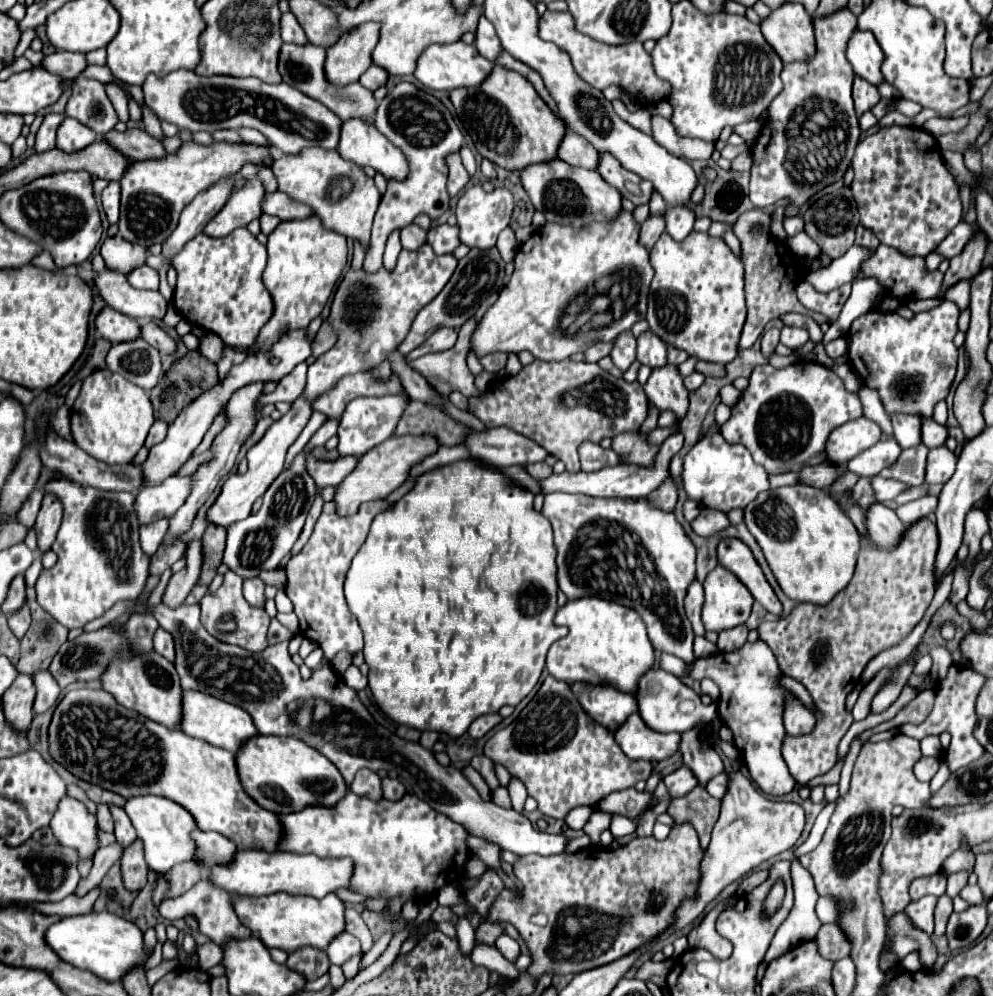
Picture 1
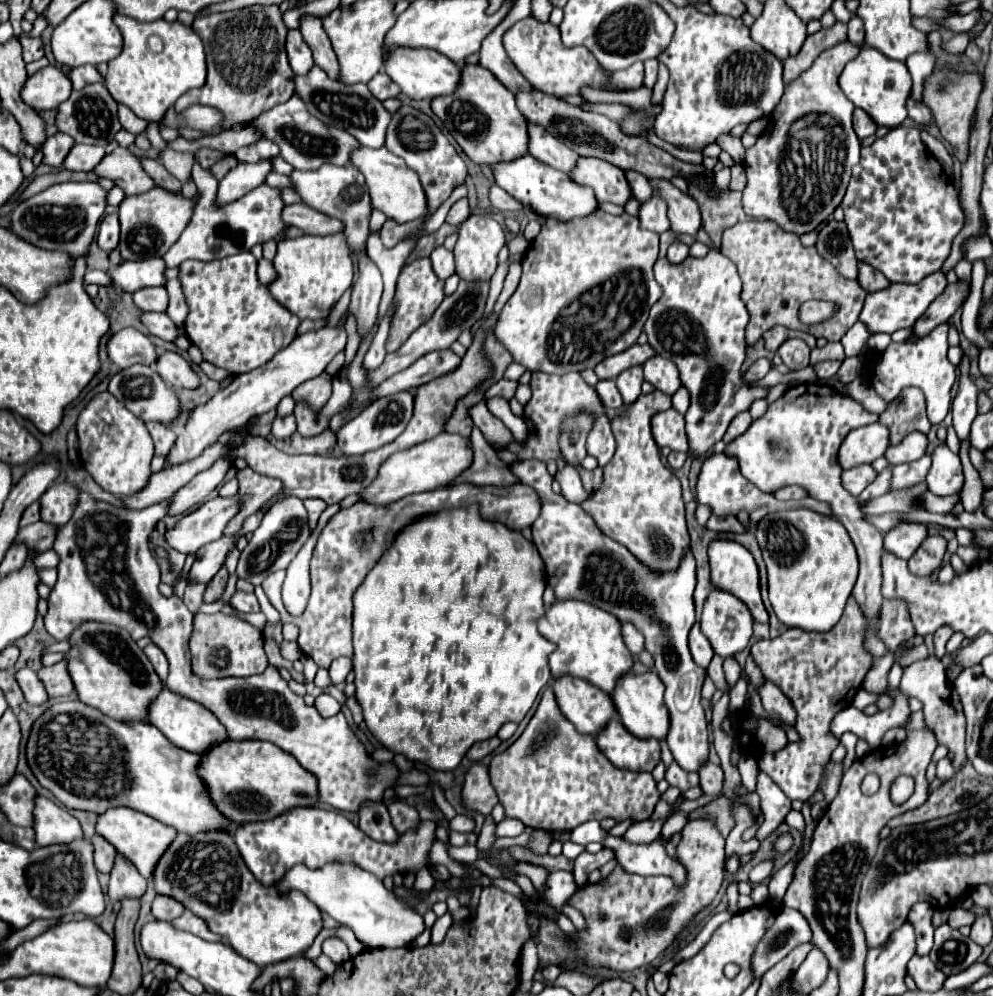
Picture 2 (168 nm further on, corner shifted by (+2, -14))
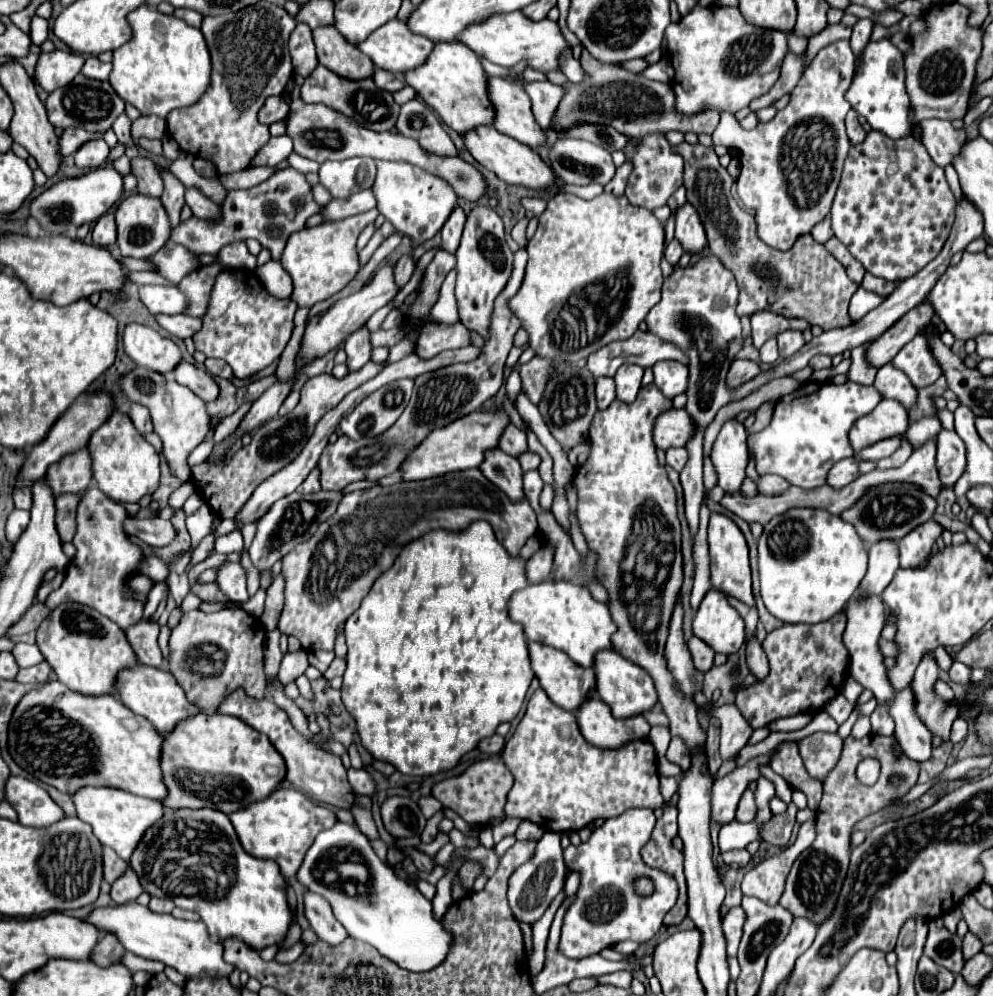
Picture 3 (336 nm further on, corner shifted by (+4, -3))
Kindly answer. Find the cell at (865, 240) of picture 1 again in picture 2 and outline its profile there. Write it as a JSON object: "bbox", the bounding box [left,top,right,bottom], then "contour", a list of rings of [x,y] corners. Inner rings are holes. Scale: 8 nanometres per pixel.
{"bbox":[858,262,888,292],"contour":[[[858,262],[858,282],[860,286],[864,286],[866,292],[872,292],[872,290],[882,290],[884,286],[888,286],[888,278],[884,278],[884,274],[876,268],[872,268],[870,264],[866,262]]]}

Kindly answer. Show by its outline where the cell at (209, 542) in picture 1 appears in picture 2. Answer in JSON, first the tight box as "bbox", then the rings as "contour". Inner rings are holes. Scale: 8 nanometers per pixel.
{"bbox":[204,566,228,602],"contour":[[[222,566],[222,568],[216,572],[216,576],[208,582],[206,592],[204,592],[204,602],[214,602],[214,600],[218,600],[220,594],[224,592],[226,580],[228,580],[228,572],[226,572],[226,568]]]}

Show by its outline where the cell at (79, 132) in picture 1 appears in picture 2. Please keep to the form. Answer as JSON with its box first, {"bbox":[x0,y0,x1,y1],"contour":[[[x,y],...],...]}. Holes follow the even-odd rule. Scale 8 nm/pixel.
{"bbox":[64,144,104,172],"contour":[[[74,144],[72,150],[68,152],[64,160],[64,168],[68,170],[82,170],[88,172],[92,170],[102,158],[104,158],[104,148],[102,146],[88,146],[88,144]]]}

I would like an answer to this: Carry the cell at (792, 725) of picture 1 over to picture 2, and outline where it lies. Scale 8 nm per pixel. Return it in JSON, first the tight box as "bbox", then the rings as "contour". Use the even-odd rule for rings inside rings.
{"bbox":[760,680,796,726],"contour":[[[766,680],[766,684],[760,688],[760,696],[762,696],[764,710],[772,718],[784,722],[786,726],[794,726],[796,724],[796,710],[792,706],[792,702],[788,702],[788,698],[782,694],[782,690],[776,684]]]}

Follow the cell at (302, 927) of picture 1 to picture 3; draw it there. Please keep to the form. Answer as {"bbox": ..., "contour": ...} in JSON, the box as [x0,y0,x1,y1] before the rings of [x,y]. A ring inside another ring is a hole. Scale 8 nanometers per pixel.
{"bbox":[130,809,292,949],"contour":[[[176,809],[166,811],[162,819],[158,819],[152,827],[146,829],[140,845],[134,849],[130,857],[130,867],[140,879],[140,885],[146,893],[160,899],[174,901],[176,907],[196,911],[208,933],[214,941],[222,941],[228,937],[238,937],[244,943],[250,943],[254,949],[264,949],[266,945],[280,943],[290,927],[292,913],[286,903],[286,881],[282,879],[278,865],[270,859],[256,859],[248,855],[238,835],[222,811],[216,809]]]}

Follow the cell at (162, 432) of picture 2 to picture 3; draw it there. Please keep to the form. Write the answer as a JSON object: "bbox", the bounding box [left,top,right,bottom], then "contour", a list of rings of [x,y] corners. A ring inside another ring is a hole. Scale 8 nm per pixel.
{"bbox":[128,403,152,433],"contour":[[[132,403],[130,411],[128,411],[128,417],[130,417],[130,421],[134,423],[134,427],[138,431],[142,431],[142,433],[150,433],[152,431],[152,427],[150,427],[150,413],[148,413],[148,409],[144,405]]]}

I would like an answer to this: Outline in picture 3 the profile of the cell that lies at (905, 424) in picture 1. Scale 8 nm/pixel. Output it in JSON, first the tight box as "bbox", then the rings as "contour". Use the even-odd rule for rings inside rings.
{"bbox":[874,363,916,409],"contour":[[[888,363],[888,365],[884,365],[884,367],[878,369],[874,387],[878,391],[882,391],[884,399],[886,397],[898,399],[908,409],[916,401],[916,387],[910,383],[910,379],[906,377],[906,373],[900,371],[900,369],[896,369],[892,363]]]}

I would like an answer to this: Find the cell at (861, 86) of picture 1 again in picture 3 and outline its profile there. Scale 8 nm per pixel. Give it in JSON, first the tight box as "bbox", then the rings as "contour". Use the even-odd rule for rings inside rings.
{"bbox":[846,109,866,145],"contour":[[[850,109],[848,115],[846,115],[846,135],[848,135],[852,145],[858,145],[858,143],[862,143],[866,139],[866,131],[858,123],[858,113],[854,109]]]}

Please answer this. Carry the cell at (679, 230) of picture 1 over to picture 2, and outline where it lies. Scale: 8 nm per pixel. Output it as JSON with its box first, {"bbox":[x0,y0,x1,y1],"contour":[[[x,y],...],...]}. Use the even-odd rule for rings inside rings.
{"bbox":[668,242,688,264],"contour":[[[674,242],[674,244],[668,248],[668,260],[670,260],[672,264],[682,262],[686,256],[688,256],[688,246],[682,244],[682,242]]]}

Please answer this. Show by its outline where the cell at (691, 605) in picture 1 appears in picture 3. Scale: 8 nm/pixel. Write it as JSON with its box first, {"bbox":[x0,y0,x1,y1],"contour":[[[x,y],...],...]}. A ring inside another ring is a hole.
{"bbox":[688,637,714,673],"contour":[[[690,637],[688,641],[688,649],[692,653],[692,661],[694,661],[694,667],[700,671],[700,673],[706,673],[714,667],[714,651],[702,643],[698,637]]]}

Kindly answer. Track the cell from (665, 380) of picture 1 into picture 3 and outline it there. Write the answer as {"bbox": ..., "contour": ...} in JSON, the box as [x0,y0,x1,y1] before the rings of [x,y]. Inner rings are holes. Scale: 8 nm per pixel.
{"bbox":[654,409,696,451],"contour":[[[670,409],[656,419],[654,443],[662,451],[672,447],[686,447],[686,443],[694,435],[696,435],[696,425],[684,409]]]}

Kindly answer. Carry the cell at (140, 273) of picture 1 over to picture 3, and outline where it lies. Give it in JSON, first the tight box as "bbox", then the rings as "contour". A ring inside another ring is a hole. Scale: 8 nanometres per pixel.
{"bbox":[140,285,188,315],"contour":[[[140,285],[140,299],[152,315],[158,315],[158,313],[180,315],[188,307],[186,295],[182,295],[182,291],[178,287]]]}

